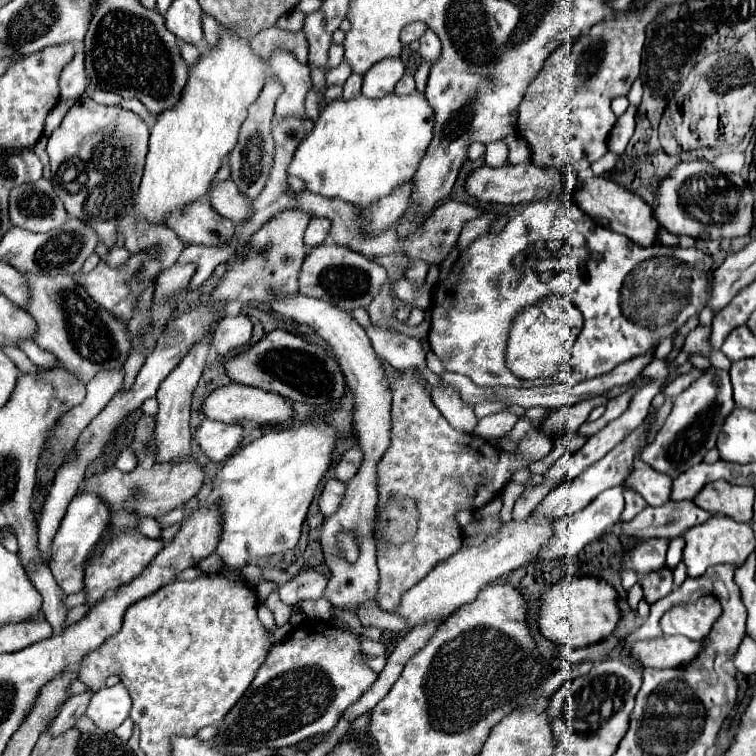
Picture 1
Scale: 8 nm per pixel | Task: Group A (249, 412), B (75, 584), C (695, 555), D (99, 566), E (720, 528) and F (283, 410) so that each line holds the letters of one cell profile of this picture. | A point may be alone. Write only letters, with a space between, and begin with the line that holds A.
A F
B
C E
D

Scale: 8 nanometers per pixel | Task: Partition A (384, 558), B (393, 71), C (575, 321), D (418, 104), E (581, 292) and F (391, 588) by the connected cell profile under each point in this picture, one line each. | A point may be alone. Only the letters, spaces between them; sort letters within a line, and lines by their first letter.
A F
B
C
D
E

